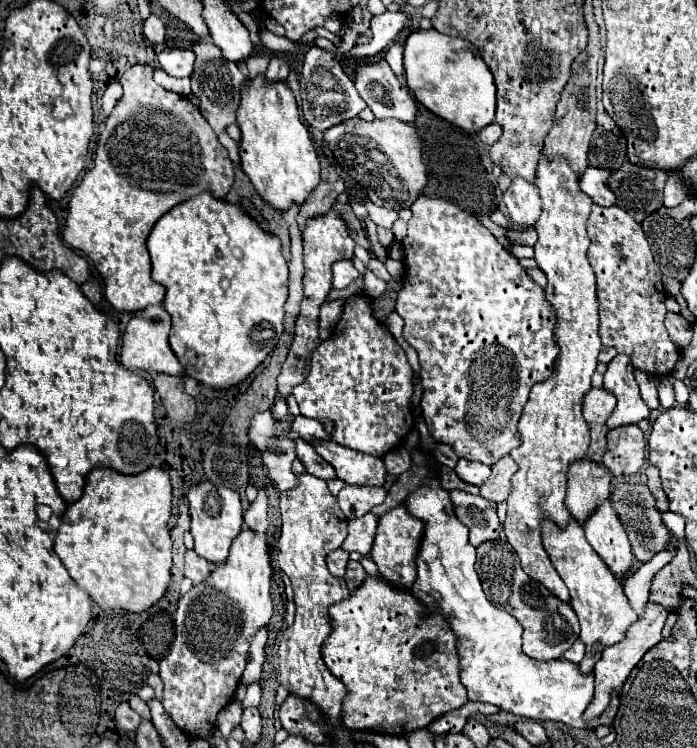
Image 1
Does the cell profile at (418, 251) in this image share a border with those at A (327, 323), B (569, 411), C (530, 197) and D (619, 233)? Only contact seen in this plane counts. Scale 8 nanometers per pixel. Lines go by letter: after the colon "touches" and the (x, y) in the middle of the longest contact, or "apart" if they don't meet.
A: apart
B: touches (543, 379)
C: apart
D: apart

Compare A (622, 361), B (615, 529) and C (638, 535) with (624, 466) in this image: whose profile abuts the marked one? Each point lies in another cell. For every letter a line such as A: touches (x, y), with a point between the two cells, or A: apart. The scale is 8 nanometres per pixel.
A: touches (622, 425)
B: apart
C: touches (626, 475)

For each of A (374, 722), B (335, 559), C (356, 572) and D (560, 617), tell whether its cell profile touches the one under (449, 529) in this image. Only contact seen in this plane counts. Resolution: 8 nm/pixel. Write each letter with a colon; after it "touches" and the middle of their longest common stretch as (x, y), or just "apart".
A: touches (452, 631)
B: apart
C: apart
D: touches (508, 613)

